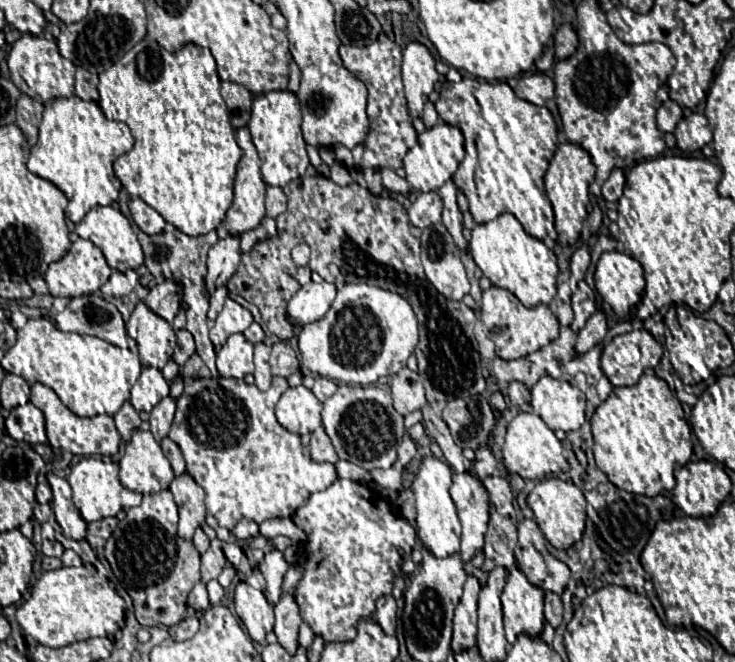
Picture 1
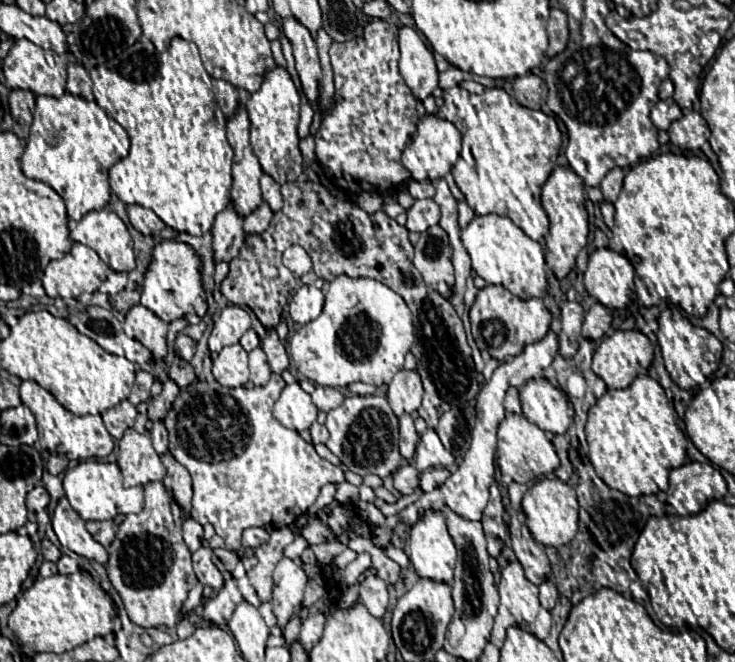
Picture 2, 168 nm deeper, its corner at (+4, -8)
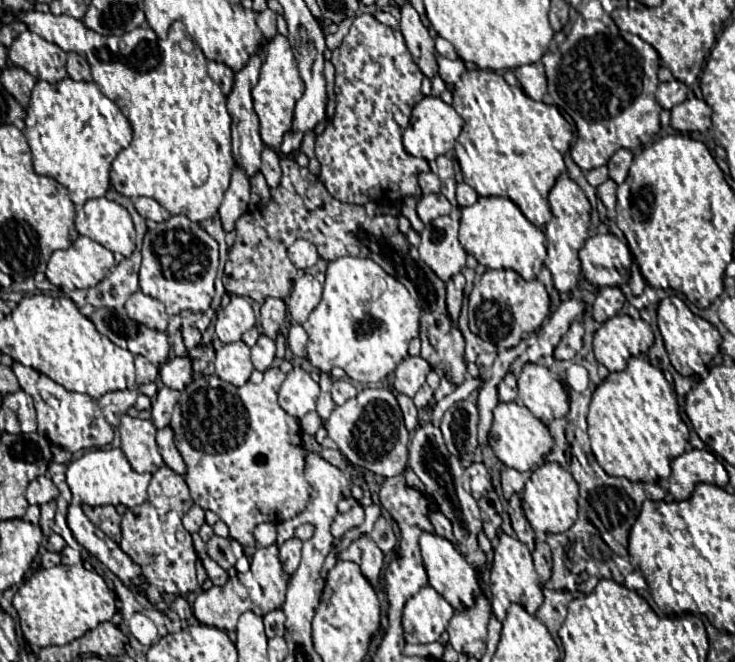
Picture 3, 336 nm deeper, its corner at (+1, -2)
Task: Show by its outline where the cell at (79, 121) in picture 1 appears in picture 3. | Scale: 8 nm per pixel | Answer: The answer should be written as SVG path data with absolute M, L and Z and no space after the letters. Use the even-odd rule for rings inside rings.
M67 76L55 84L37 80L35 88L31 90L31 100L27 106L25 138L33 152L35 172L55 178L61 186L65 186L69 190L75 206L83 206L91 198L105 196L105 192L109 188L111 162L131 142L131 124L121 114L121 110L107 96L103 96L99 92L95 82L77 82Z

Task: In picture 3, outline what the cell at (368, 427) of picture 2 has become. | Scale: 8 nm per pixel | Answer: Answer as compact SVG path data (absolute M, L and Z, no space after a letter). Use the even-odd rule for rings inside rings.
M365 388L355 398L347 400L343 406L337 406L327 420L327 434L339 446L341 454L363 470L369 470L377 476L397 476L407 470L407 440L409 432L405 428L401 408L397 398L387 388Z

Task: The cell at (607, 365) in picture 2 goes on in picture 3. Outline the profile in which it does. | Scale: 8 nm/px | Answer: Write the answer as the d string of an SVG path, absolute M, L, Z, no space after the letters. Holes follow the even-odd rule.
M617 314L603 322L593 338L595 358L609 372L623 370L631 356L645 356L651 344L651 326L645 320L633 320L627 314Z

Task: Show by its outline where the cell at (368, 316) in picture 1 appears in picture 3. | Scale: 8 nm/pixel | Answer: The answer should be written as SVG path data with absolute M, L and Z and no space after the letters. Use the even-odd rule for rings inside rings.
M343 256L327 264L323 284L323 298L319 306L309 314L307 322L303 324L305 332L309 334L307 342L307 360L321 372L331 372L333 366L339 366L347 372L349 378L357 382L379 382L387 374L391 374L397 364L407 358L409 342L419 336L419 306L407 292L407 288L387 274L379 264L371 258L353 258Z

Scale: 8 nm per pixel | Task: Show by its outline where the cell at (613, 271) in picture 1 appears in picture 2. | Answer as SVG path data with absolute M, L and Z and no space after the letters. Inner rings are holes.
M598 248L588 258L584 286L590 296L612 310L624 310L634 294L634 266L626 256Z

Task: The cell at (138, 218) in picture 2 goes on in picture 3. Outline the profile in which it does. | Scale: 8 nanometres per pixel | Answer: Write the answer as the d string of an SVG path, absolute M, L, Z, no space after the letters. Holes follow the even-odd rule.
M135 198L133 204L135 204L135 210L137 210L143 218L149 218L149 220L153 220L153 222L163 222L163 220L167 220L167 218L171 216L171 214L169 214L159 202L155 202L153 198Z

